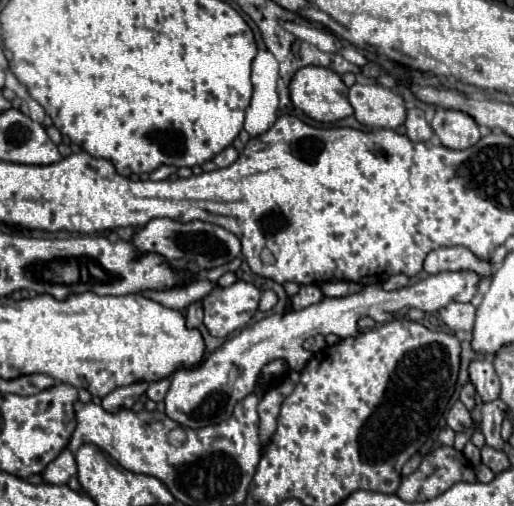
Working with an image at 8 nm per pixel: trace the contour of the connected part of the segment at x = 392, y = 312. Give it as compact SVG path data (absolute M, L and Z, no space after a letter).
M458 270L458 272L438 272L438 274L432 274L412 286L406 286L406 288L400 288L400 290L394 290L394 292L388 292L384 290L382 286L366 286L362 292L358 294L352 294L352 296L344 296L344 298L324 298L322 302L318 304L312 304L304 310L294 310L294 312L284 312L284 314L274 314L270 318L264 318L260 322L256 322L254 326L248 326L248 328L242 328L238 334L234 334L232 338L228 338L220 348L216 348L214 352L206 354L204 360L198 364L198 366L192 366L192 368L180 368L174 372L172 376L172 386L166 394L166 414L178 422L180 426L186 426L186 428L204 428L204 426L210 426L210 424L218 424L226 418L232 416L232 410L236 406L238 400L242 400L244 396L248 396L254 386L256 386L256 378L260 374L260 370L276 360L276 358L282 358L288 362L288 368L290 370L296 370L300 372L304 368L304 364L310 360L310 352L306 352L302 348L302 342L310 336L316 336L316 334L336 334L338 338L356 338L358 336L358 326L356 322L362 318L362 316L370 316L374 318L376 322L390 322L390 320L398 320L402 316L406 316L406 312L410 308L420 308L424 310L426 314L430 312L438 312L440 308L444 308L446 304L450 302L470 302L476 294L478 294L478 286L482 282L482 276L472 272L472 270Z

